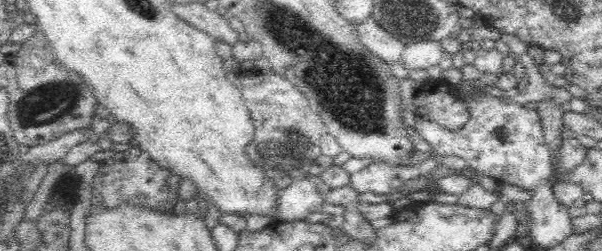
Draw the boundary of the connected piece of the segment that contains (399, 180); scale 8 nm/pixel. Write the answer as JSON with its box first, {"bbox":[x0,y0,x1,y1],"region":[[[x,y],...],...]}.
{"bbox":[348,160,421,195],"region":[[[379,160],[365,166],[360,172],[351,174],[348,184],[359,194],[387,195],[405,185],[407,181],[419,177],[421,177],[421,161],[407,167]]]}

